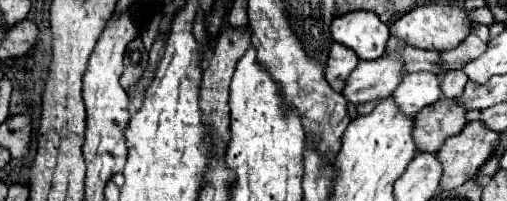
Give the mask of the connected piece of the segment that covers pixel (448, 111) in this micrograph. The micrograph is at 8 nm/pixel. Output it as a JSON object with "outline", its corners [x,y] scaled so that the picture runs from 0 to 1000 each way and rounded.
{"outline":[[[868,493],[848,532],[836,532],[817,582],[817,692],[832,761],[860,761],[876,701],[899,672],[919,622],[919,542],[903,532],[892,493]]]}

